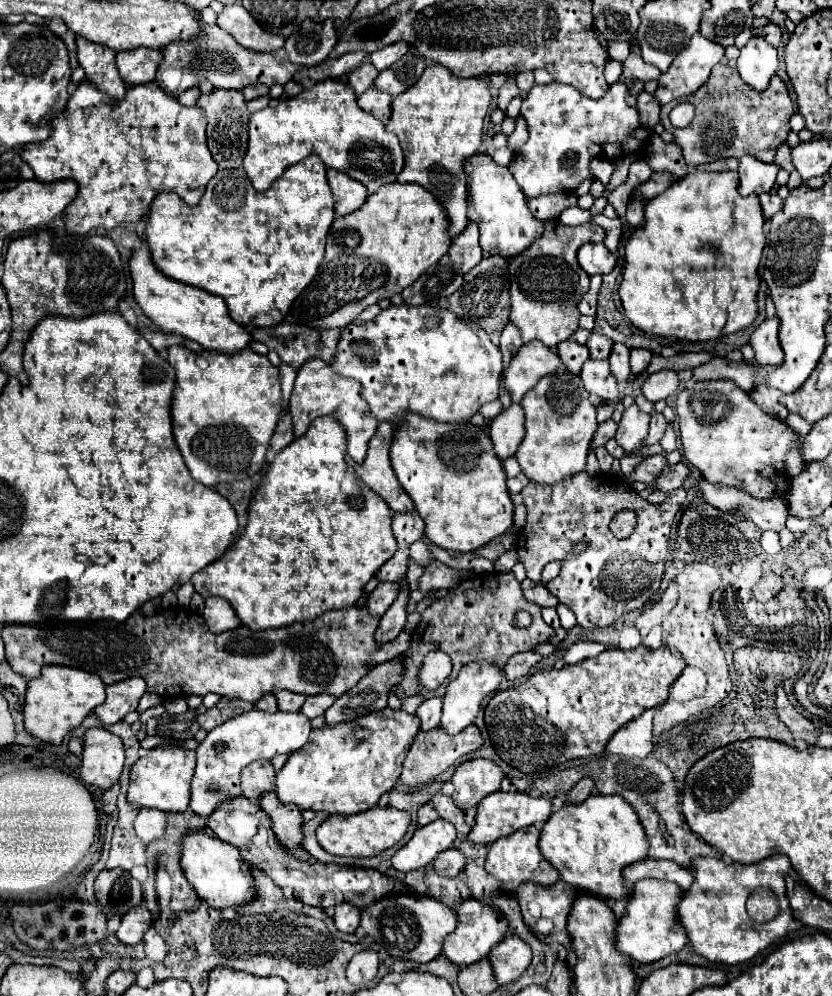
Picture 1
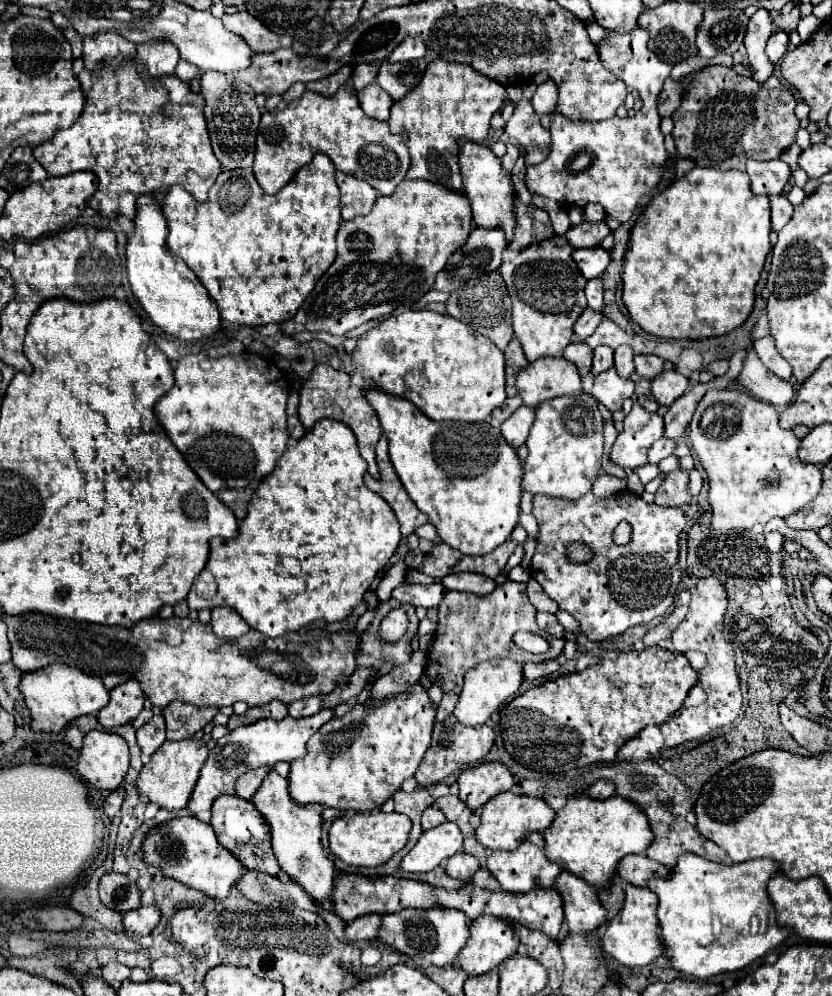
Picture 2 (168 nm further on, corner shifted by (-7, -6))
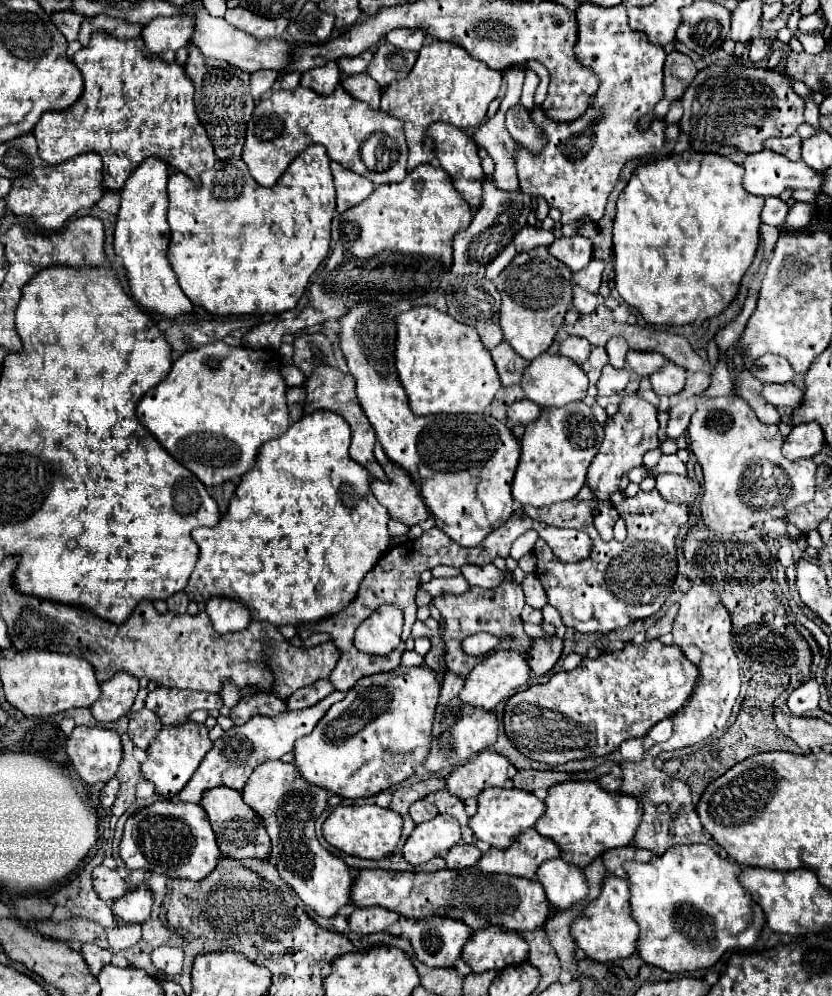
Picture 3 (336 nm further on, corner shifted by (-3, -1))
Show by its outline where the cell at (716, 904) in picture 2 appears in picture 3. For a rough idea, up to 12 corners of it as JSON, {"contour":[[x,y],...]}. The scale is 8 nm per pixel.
{"contour":[[709,845],[625,861],[637,955],[669,973],[751,947],[763,911]]}

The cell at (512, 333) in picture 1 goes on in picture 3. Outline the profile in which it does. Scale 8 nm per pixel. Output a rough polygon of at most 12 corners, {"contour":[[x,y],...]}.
{"contour":[[505,341],[491,349],[505,387],[519,383],[529,361]]}

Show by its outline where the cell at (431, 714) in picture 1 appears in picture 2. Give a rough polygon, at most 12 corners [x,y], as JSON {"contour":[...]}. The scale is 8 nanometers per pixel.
{"contour":[[443,694],[437,722],[443,722],[457,704],[457,694]]}

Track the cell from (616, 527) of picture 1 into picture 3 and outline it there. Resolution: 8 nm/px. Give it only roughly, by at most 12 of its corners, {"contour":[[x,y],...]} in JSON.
{"contour":[[625,395],[585,485],[597,501],[593,525],[613,539],[611,493],[659,445],[657,409]]}

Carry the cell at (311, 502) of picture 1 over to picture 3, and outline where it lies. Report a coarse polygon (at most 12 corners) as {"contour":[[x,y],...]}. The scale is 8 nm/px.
{"contour":[[313,411],[261,445],[191,601],[315,623],[389,547],[351,427]]}

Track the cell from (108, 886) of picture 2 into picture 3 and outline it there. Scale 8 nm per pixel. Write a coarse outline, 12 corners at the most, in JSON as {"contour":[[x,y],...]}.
{"contour":[[93,869],[93,889],[103,901],[127,893],[127,883],[115,869]]}

